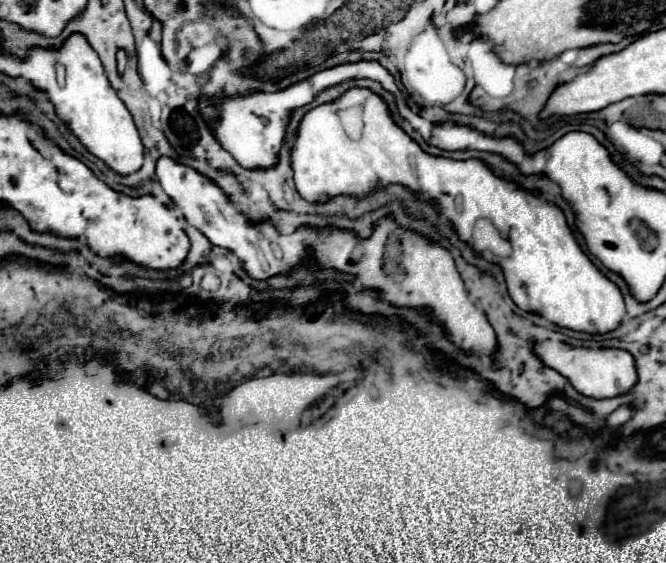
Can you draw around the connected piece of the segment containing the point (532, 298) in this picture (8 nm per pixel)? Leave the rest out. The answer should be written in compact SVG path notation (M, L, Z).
M350 88L338 100L308 110L296 128L290 162L296 190L310 202L326 202L336 194L364 196L376 186L398 182L420 192L424 200L434 200L464 242L470 242L474 222L488 218L512 242L512 256L490 260L502 266L510 298L522 310L534 310L548 322L588 334L610 332L622 322L626 310L618 286L582 252L562 210L550 198L496 176L478 158L452 160L424 152L394 122L382 96L368 88Z

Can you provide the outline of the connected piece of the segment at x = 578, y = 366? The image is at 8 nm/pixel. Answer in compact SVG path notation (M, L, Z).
M538 340L534 344L534 356L538 356L548 368L556 370L580 392L590 398L612 398L624 394L638 382L634 358L630 352L620 348L588 348L588 346L572 346L560 340Z

